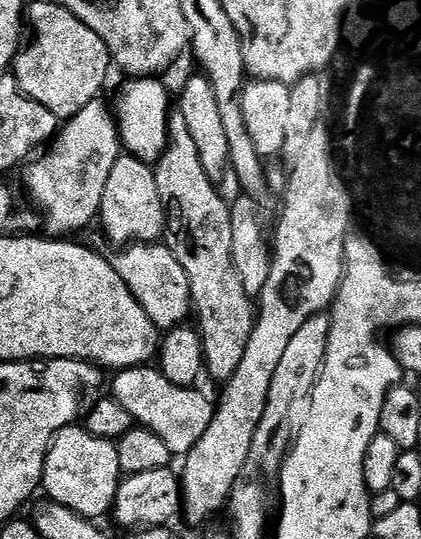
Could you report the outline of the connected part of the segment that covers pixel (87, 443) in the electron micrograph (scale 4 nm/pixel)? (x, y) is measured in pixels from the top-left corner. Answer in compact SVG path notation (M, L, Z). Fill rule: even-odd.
M84 425L63 428L53 438L45 454L45 481L43 490L52 501L71 508L81 518L101 520L119 498L123 475L119 468L119 452L108 438L91 436Z

